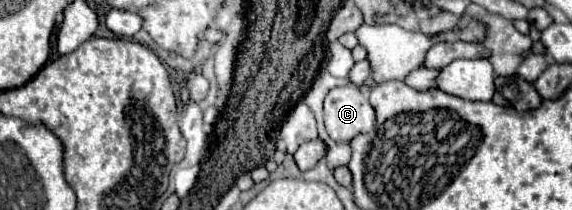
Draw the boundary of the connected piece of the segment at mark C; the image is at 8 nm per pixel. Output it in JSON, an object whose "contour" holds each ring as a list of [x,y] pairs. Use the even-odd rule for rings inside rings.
{"contour":[[[355,85],[335,87],[325,97],[325,127],[333,141],[351,141],[375,125],[375,109],[369,97]]]}

